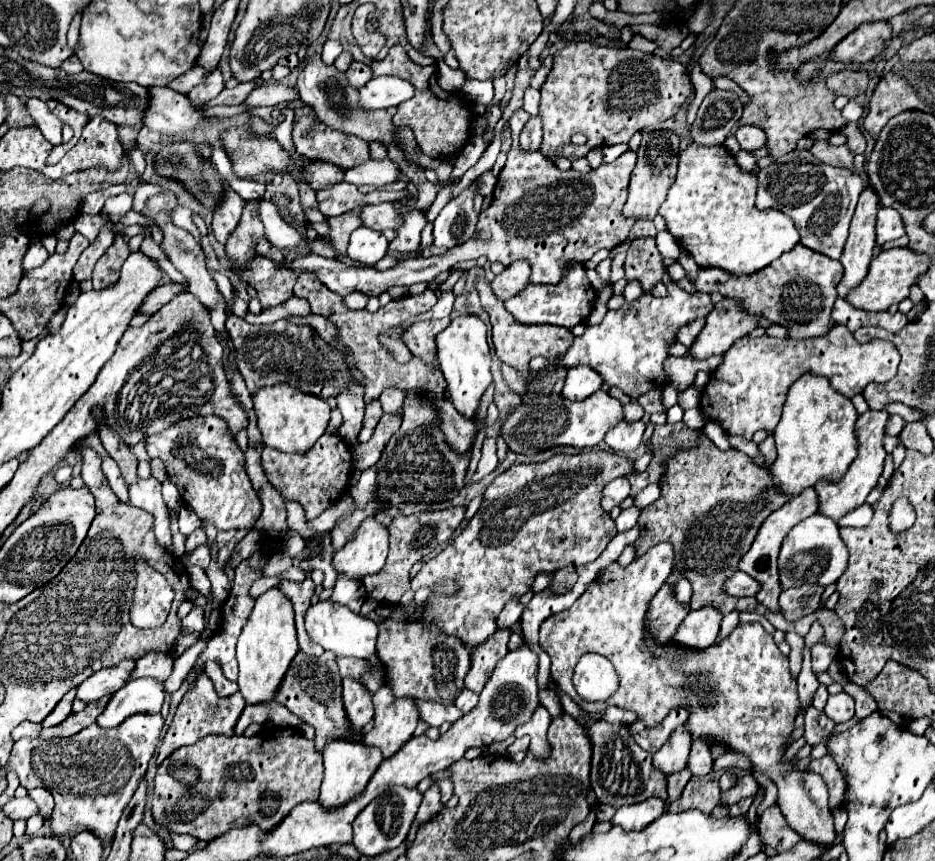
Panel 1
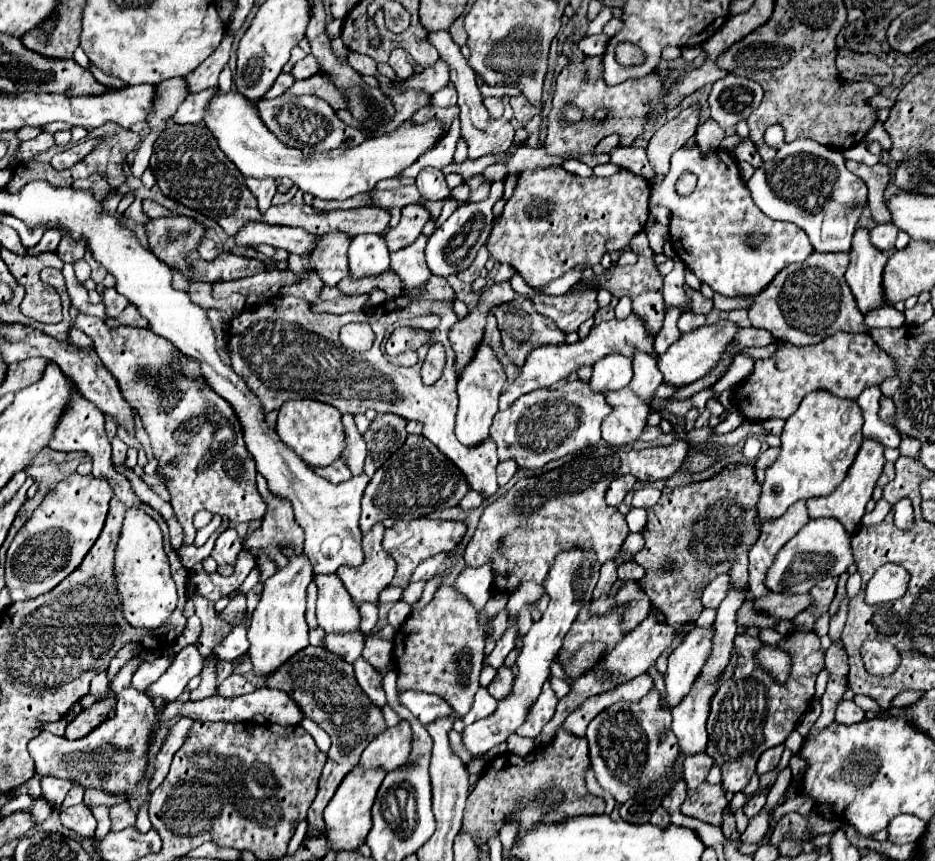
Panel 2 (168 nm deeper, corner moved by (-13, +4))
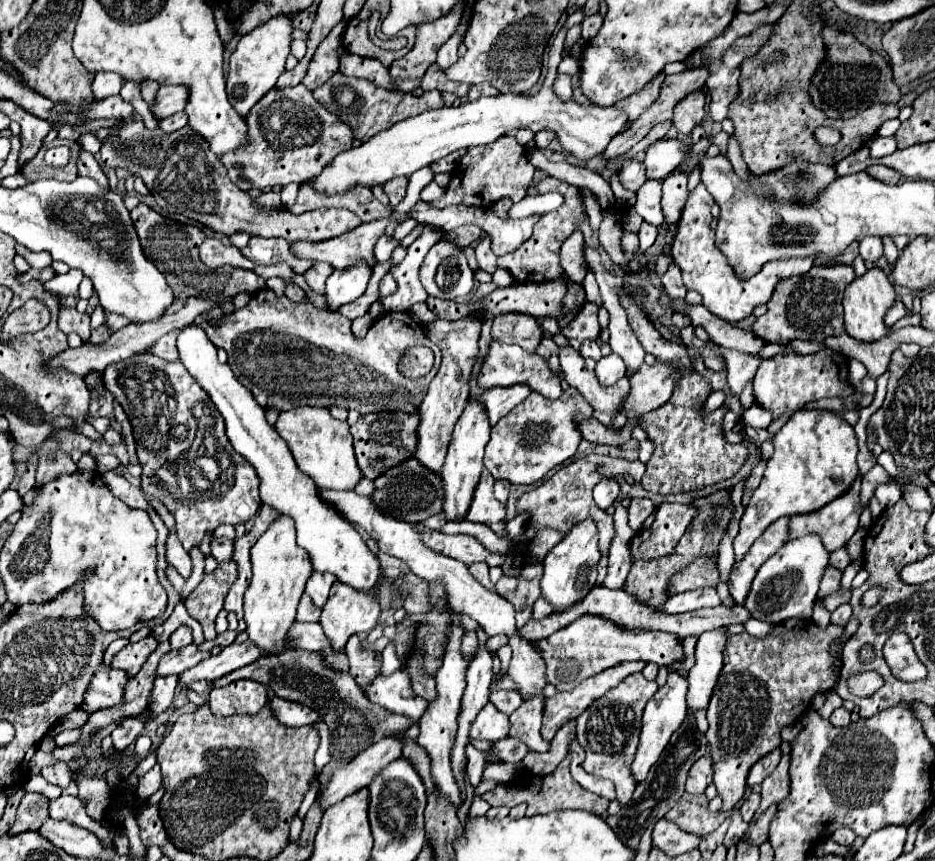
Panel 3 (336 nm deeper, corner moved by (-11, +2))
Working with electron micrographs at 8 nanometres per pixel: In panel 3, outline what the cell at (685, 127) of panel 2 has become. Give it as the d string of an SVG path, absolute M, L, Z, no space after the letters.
M700 88L676 104L672 120L674 120L674 126L678 128L680 134L688 134L696 124L702 122L704 104L706 104L704 100L706 100L706 90Z

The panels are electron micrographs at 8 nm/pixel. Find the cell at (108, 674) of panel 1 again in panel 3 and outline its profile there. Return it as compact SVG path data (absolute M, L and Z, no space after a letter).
M194 644L182 648L182 650L172 650L168 652L162 662L158 664L158 676L166 676L166 674L182 674L184 670L196 666L198 662L206 660L210 656L210 652L202 652L198 650Z

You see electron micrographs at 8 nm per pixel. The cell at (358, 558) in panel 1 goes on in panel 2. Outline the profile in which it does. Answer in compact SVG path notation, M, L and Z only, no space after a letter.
M380 522L372 528L372 532L362 538L364 562L358 568L340 566L336 570L338 578L344 582L356 604L364 600L376 602L380 590L384 590L396 574L396 562L382 550L384 530L386 528Z

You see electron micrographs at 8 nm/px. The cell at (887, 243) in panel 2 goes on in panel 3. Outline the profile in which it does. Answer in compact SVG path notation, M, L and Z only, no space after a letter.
M866 236L860 240L860 256L864 262L876 262L882 256L882 238Z

